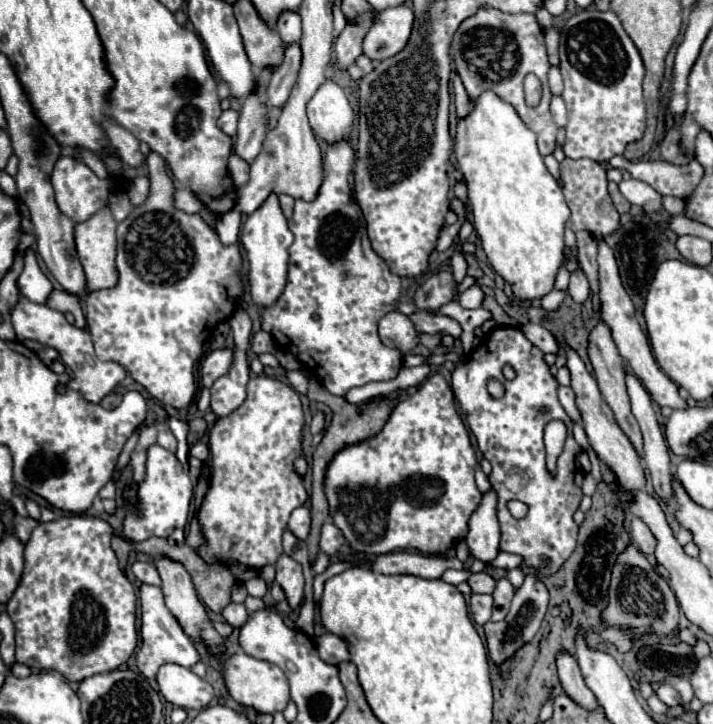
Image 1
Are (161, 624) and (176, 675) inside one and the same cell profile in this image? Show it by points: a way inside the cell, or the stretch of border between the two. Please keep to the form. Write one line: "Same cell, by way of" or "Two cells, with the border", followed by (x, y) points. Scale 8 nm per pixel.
Two cells, with the border (154, 680), (157, 675), (157, 672), (159, 671), (159, 668), (166, 663), (180, 664), (185, 668), (191, 669)

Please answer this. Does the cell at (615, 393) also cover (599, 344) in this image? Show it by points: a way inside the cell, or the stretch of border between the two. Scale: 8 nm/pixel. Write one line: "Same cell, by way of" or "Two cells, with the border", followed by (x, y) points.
Same cell, by way of (616, 392)

